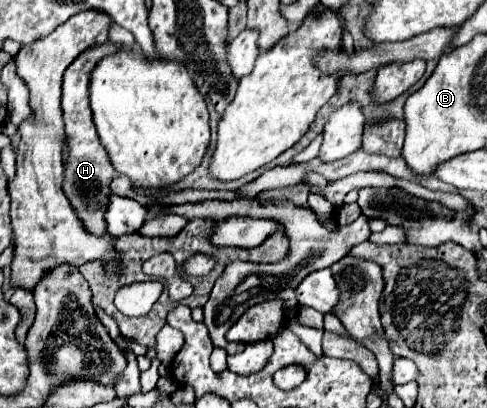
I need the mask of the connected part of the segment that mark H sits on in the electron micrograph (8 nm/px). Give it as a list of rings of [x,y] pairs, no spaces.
[[[102,44],[94,46],[86,52],[82,52],[64,72],[62,82],[62,112],[64,112],[64,124],[66,124],[66,138],[68,138],[68,158],[64,158],[64,182],[62,190],[66,198],[70,200],[70,206],[76,210],[76,216],[80,222],[84,222],[86,230],[90,234],[106,234],[106,222],[104,222],[104,210],[110,200],[110,182],[116,176],[116,170],[110,164],[110,158],[104,150],[104,146],[98,140],[96,126],[92,122],[92,110],[88,104],[88,78],[94,66],[100,58],[106,54],[112,54],[112,50],[118,50],[118,44]]]

